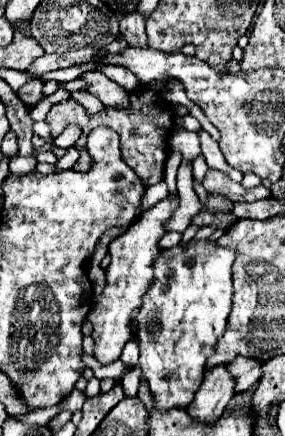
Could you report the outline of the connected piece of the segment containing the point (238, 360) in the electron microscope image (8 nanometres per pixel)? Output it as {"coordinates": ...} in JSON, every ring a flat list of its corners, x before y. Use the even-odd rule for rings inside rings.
{"coordinates":[[236,356,230,362,230,372,234,372,234,376,238,376,236,392,244,392,244,390,252,388,260,380,260,376,262,376,262,360,252,358,252,356]]}

